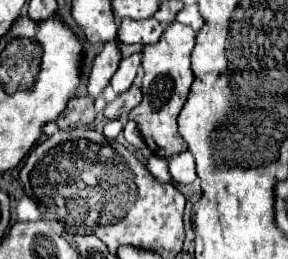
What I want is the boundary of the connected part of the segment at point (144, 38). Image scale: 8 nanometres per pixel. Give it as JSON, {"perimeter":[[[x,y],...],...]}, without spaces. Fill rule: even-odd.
{"perimeter":[[[122,19],[120,29],[118,29],[118,39],[122,43],[148,45],[148,43],[156,43],[160,39],[162,31],[164,29],[156,19],[142,19],[142,21]]]}

